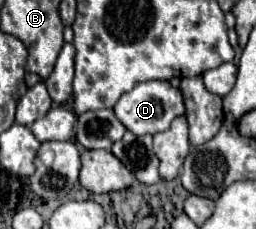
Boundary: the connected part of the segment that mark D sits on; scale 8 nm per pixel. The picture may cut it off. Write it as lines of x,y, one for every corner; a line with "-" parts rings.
142,81
132,91
124,93
118,103
114,105
116,117
124,123
128,131
134,135
146,135
146,133
158,133
170,127
172,119
184,113
182,93
180,89
174,89
168,81

